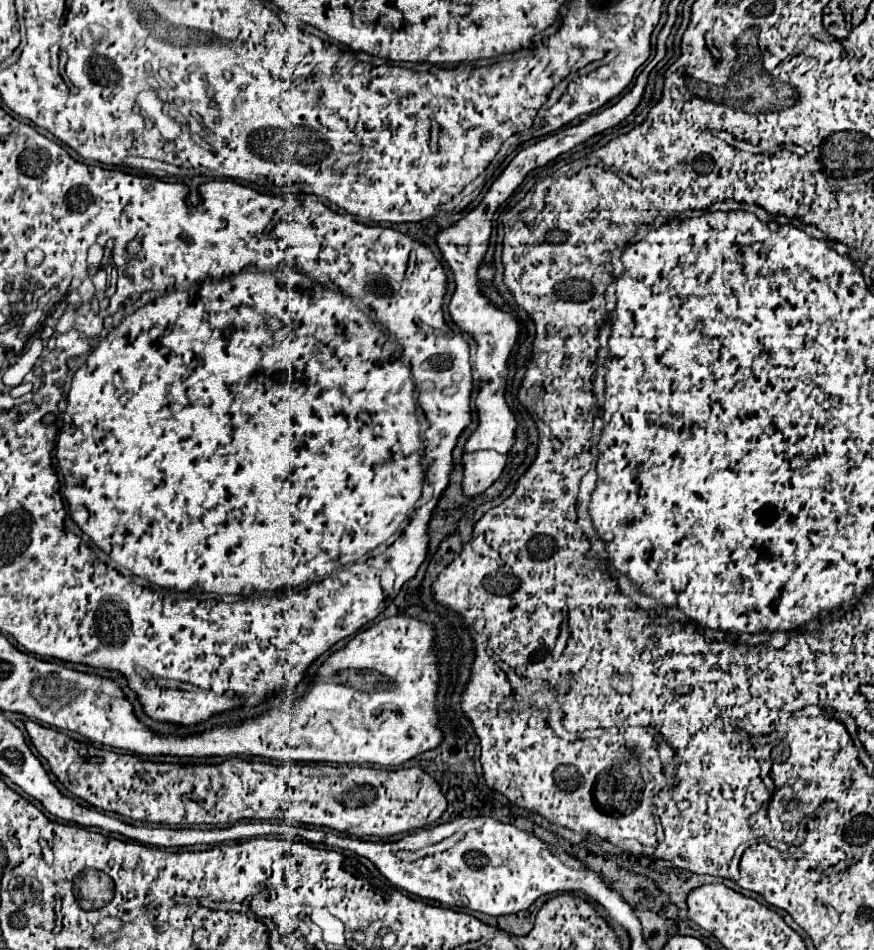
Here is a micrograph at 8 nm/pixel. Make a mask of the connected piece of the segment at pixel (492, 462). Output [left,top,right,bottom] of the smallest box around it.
[463,450,507,496]

